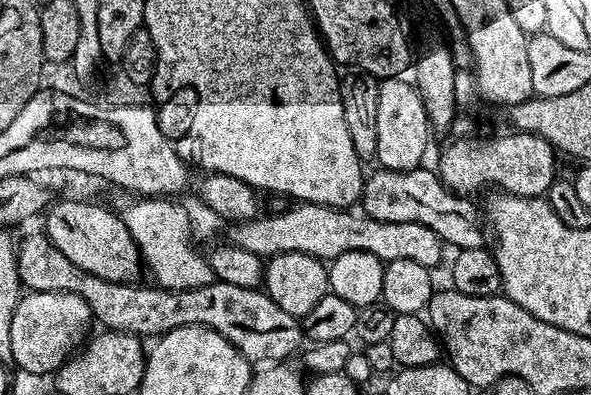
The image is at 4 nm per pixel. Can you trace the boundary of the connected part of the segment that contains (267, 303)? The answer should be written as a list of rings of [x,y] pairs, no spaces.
[[[44,233],[29,235],[23,241],[21,239],[17,259],[18,275],[26,288],[30,287],[34,293],[75,293],[75,297],[83,297],[89,306],[90,316],[96,322],[98,319],[102,323],[100,326],[110,331],[125,331],[138,337],[160,337],[180,327],[206,327],[227,337],[237,352],[253,365],[285,361],[290,358],[288,355],[302,350],[302,320],[279,309],[279,305],[275,305],[264,290],[255,287],[215,281],[211,285],[170,289],[103,281],[103,277],[95,277],[95,273],[87,273],[87,269],[79,269],[79,265],[67,261],[67,257],[55,249]]]

